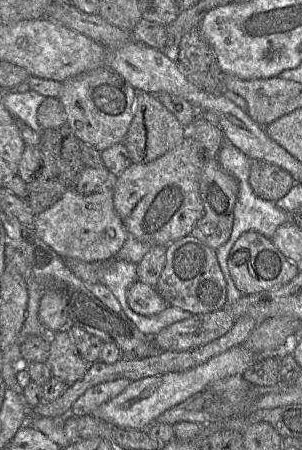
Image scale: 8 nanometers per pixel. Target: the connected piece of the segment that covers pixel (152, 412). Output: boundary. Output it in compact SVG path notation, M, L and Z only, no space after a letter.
M243 345L234 346L196 367L131 382L123 392L99 406L91 415L118 427L146 430L166 410L203 391L215 381L242 375L257 360L258 357Z

